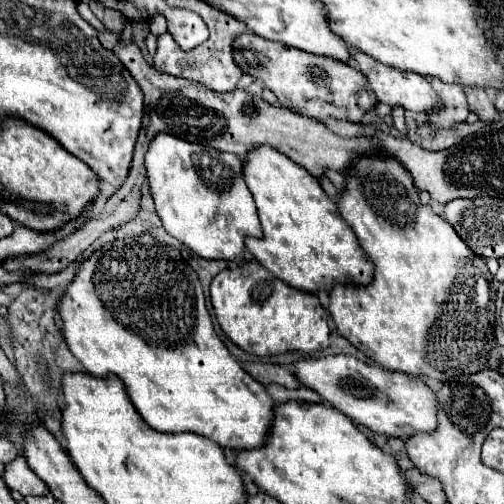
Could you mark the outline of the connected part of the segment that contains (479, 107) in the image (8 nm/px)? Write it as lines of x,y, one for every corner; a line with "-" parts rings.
465,89
467,101
469,101
469,111
473,111
481,121
495,121
499,117
499,111
495,111
491,95
485,89

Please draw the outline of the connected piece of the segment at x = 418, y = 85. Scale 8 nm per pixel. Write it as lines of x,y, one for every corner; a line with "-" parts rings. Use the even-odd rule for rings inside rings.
353,49
351,51
351,57
355,59
359,71
367,77
371,89
375,91
377,99
381,103
387,103
389,107
403,107
403,109
409,109
409,111
415,111
415,113
433,113
433,111
439,111
443,109
443,101
439,99
439,95
431,89
431,83
423,77
423,75
417,75
417,73
409,73
409,71
399,71
399,69
393,69
393,67
387,67
375,59
371,59
369,55

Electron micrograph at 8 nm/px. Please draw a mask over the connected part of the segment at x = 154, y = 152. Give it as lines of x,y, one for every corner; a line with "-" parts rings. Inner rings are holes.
159,133
145,155
147,165
147,181
151,193
155,197
157,213
163,221
165,231
185,243
193,253
203,259
225,259
235,261
245,255
245,239
247,237
263,237
261,225
255,209
255,201
243,181
243,159
233,153
223,153
217,149
207,149
203,145
187,143
179,137

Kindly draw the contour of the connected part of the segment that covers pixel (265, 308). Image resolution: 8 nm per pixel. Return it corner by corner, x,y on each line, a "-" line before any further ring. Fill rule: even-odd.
257,261
239,263
233,269
225,269
211,281
211,303
215,317
223,329
223,333
243,351
265,357
265,355
279,355
285,351
301,351
301,353
315,353
319,349
329,347
329,313
321,307
317,295
293,289
277,279
271,271
267,271

